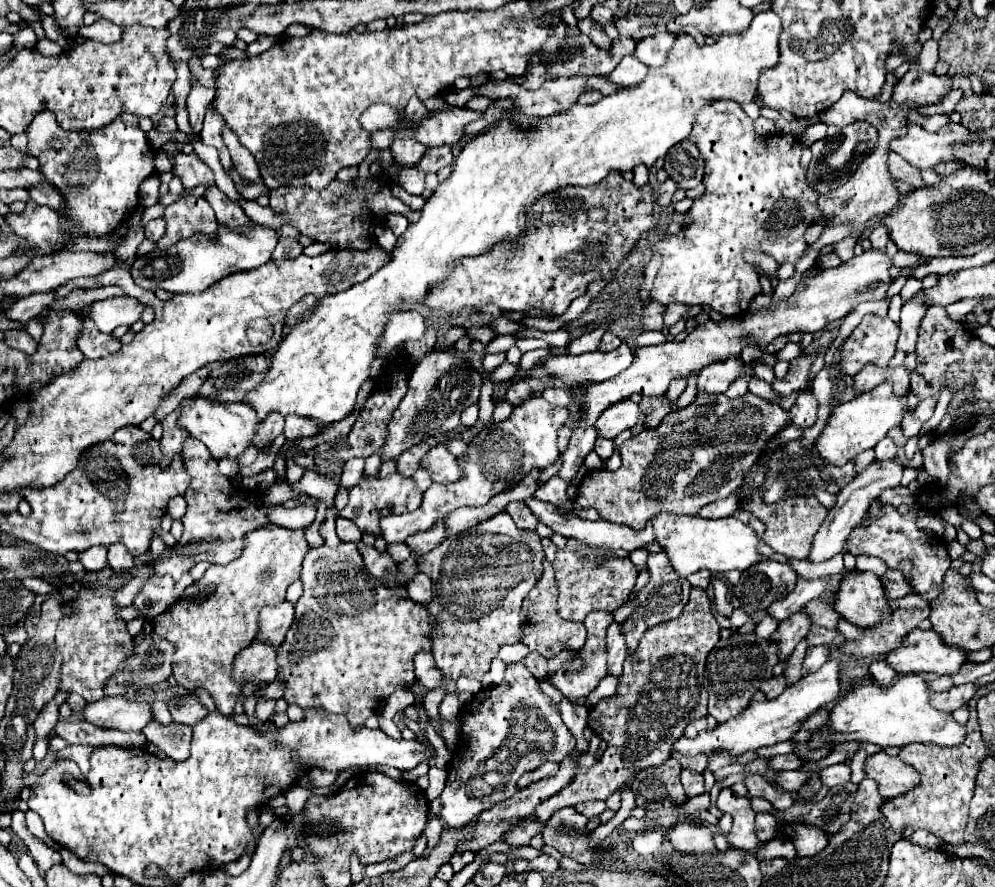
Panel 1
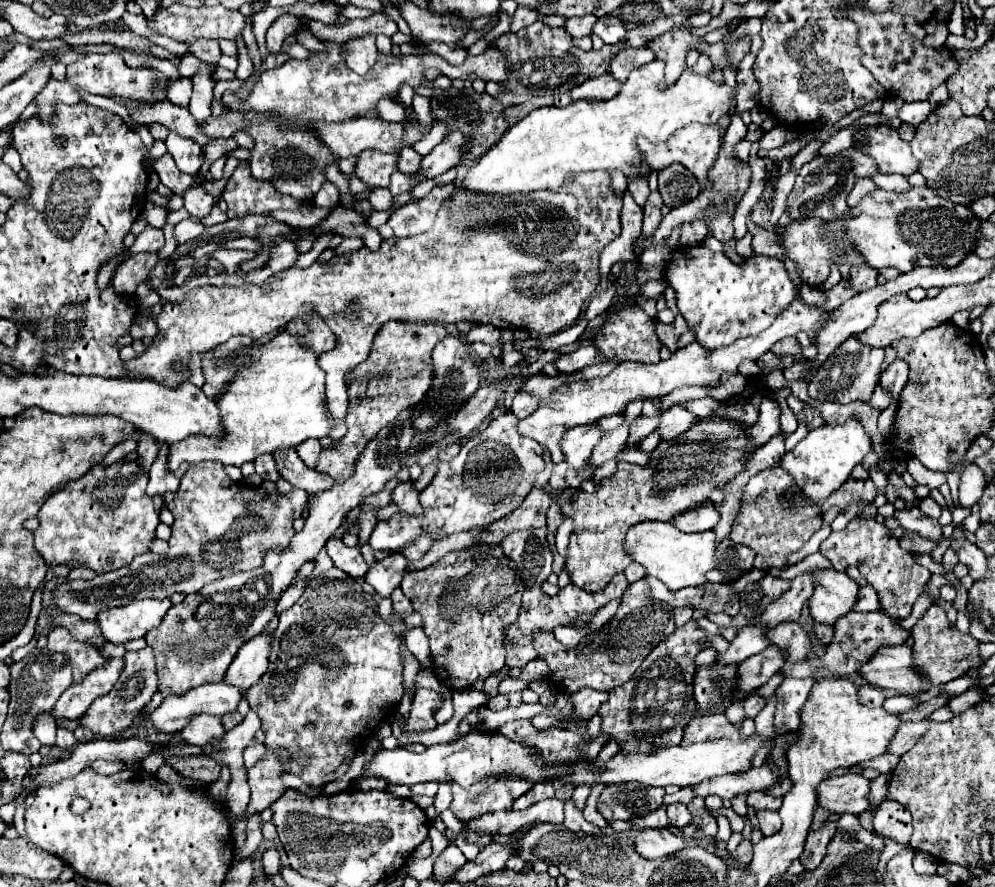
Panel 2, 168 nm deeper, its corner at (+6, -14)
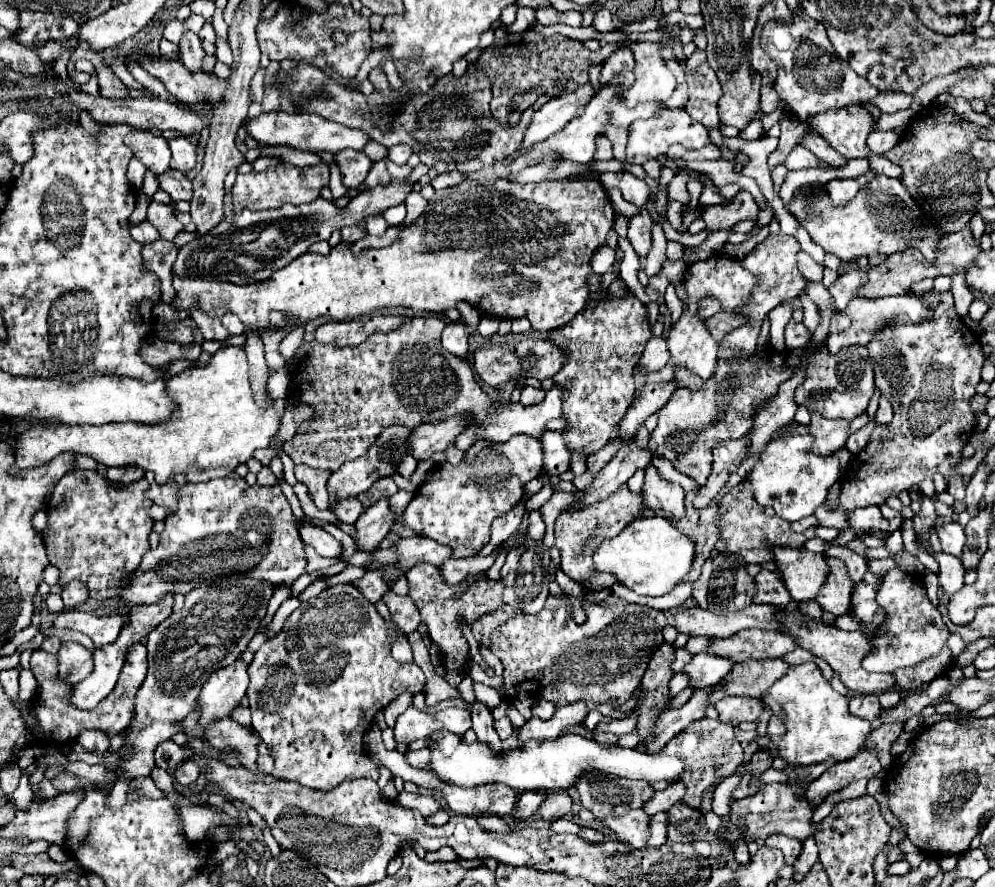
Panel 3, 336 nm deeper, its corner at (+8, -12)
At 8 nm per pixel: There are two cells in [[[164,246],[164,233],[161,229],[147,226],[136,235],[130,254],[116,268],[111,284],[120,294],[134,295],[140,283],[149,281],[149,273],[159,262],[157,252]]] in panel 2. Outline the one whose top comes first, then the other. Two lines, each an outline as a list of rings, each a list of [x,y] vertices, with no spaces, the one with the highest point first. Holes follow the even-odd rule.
[[[147,226],[140,235],[136,235],[135,242],[131,245],[131,248],[129,248],[129,255],[136,255],[136,253],[141,252],[155,253],[162,249],[163,246],[163,230]]]
[[[157,252],[129,255],[116,268],[111,284],[120,294],[134,295],[140,283],[149,281],[149,273],[159,262]]]

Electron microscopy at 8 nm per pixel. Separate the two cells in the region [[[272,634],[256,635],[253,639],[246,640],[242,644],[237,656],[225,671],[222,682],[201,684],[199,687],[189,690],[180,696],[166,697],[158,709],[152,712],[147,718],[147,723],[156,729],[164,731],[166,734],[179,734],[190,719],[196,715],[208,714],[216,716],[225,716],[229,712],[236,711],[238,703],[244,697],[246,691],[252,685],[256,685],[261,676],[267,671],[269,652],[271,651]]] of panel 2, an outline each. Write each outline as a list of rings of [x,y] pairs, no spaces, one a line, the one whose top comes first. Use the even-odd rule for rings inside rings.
[[[260,634],[246,640],[229,665],[228,671],[225,671],[222,682],[240,688],[243,693],[246,693],[252,685],[256,685],[267,671],[271,642],[272,634]]]
[[[223,682],[201,684],[183,695],[166,697],[161,706],[147,718],[147,723],[166,734],[179,734],[182,728],[190,723],[190,719],[194,719],[196,715],[225,716],[229,712],[236,711],[238,703],[244,695],[245,693],[240,688],[232,687],[232,684]]]

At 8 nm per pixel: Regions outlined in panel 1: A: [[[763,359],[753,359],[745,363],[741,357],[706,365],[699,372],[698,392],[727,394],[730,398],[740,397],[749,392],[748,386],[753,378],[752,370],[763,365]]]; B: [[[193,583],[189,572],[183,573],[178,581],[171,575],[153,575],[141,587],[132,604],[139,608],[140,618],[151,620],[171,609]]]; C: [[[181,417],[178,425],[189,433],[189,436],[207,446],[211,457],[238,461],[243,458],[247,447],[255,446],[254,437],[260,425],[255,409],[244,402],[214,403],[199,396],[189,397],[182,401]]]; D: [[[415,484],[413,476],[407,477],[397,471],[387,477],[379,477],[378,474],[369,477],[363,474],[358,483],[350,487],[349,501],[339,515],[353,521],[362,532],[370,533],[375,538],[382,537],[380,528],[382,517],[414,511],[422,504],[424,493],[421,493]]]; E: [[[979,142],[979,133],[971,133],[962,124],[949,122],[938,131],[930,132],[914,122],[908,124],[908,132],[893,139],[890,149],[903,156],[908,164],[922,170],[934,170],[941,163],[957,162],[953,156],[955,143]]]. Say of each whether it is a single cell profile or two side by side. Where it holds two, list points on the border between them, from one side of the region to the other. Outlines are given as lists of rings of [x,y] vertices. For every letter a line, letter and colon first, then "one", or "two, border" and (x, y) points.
A: two, border (750, 373), (739, 376), (726, 389), (726, 393)
B: one
C: one
D: one
E: one

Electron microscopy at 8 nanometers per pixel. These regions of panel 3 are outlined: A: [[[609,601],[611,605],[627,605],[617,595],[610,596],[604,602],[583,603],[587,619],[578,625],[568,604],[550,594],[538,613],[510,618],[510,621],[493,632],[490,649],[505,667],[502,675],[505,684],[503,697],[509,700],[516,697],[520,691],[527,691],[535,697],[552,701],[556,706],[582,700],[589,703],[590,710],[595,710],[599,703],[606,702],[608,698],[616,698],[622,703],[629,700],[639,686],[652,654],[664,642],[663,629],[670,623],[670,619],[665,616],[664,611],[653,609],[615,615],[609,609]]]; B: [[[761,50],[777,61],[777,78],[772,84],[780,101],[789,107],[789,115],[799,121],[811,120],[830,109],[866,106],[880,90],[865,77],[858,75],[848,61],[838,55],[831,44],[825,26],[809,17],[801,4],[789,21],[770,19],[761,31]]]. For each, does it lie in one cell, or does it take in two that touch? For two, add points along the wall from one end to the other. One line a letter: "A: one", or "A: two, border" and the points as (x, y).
A: one
B: one

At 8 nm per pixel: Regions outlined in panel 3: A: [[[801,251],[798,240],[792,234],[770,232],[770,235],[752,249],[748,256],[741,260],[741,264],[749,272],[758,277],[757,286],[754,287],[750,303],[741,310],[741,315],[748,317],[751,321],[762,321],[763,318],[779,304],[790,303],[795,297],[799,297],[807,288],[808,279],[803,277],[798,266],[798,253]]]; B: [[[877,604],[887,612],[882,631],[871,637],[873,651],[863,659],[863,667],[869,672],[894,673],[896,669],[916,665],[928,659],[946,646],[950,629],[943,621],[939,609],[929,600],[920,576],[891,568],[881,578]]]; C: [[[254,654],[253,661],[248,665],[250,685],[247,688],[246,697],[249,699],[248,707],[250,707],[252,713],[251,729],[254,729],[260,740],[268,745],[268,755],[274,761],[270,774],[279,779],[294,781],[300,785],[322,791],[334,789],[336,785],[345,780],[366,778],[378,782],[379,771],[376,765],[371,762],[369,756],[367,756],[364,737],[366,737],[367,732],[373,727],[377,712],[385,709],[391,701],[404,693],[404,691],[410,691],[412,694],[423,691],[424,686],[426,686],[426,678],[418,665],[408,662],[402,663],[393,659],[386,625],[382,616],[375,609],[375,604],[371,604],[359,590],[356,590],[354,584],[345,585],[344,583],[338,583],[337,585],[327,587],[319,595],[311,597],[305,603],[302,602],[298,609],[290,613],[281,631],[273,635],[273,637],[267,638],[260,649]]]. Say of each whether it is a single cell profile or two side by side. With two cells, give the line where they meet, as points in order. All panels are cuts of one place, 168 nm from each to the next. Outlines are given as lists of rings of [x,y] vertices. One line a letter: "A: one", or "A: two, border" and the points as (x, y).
A: one
B: one
C: one

